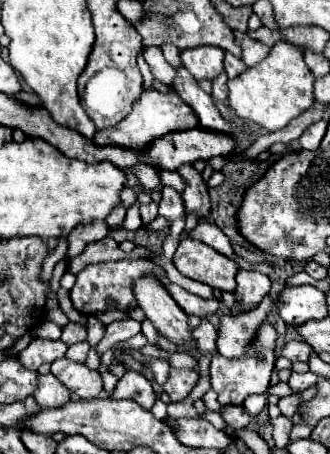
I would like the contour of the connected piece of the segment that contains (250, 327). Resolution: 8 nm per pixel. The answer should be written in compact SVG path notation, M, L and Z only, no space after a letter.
M270 296L264 298L260 306L256 306L250 312L244 314L222 314L220 326L218 326L218 352L224 358L238 360L246 354L246 348L256 338L260 322L266 318L270 310Z

